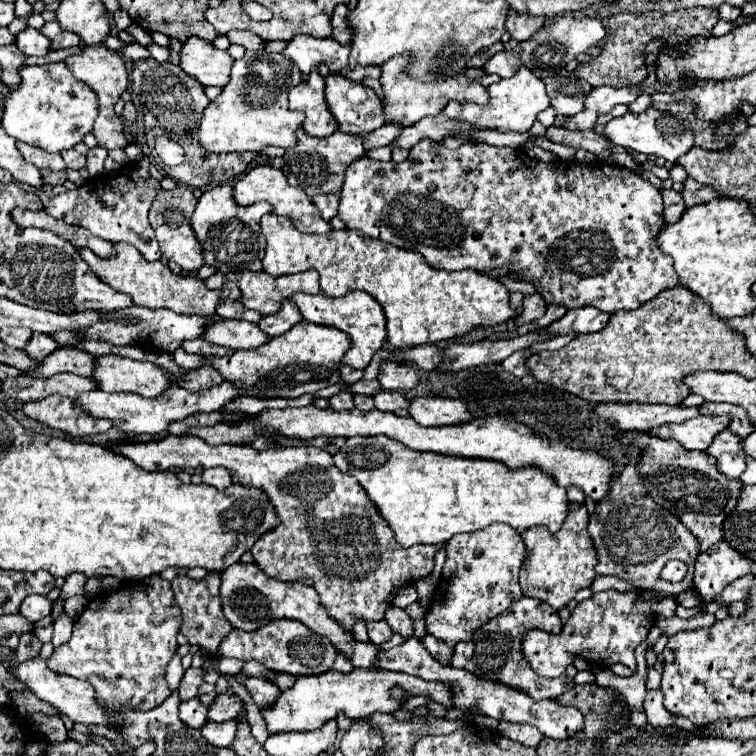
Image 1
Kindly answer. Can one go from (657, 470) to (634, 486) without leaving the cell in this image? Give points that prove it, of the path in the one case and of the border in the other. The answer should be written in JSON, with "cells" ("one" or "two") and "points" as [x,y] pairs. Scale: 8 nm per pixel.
{"cells":"two","points":[[637,453],[641,455],[637,469],[643,476],[648,492],[660,506],[679,516],[680,521]]}

